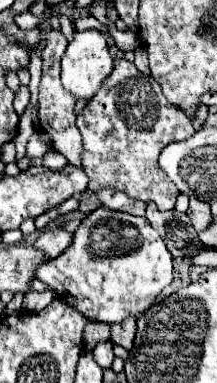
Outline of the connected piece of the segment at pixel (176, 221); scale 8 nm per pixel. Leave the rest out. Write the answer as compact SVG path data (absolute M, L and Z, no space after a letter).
M147 202L147 220L161 234L167 250L175 258L185 258L199 252L201 242L197 240L193 226L189 226L187 214L181 214L175 208L161 212L153 202Z

